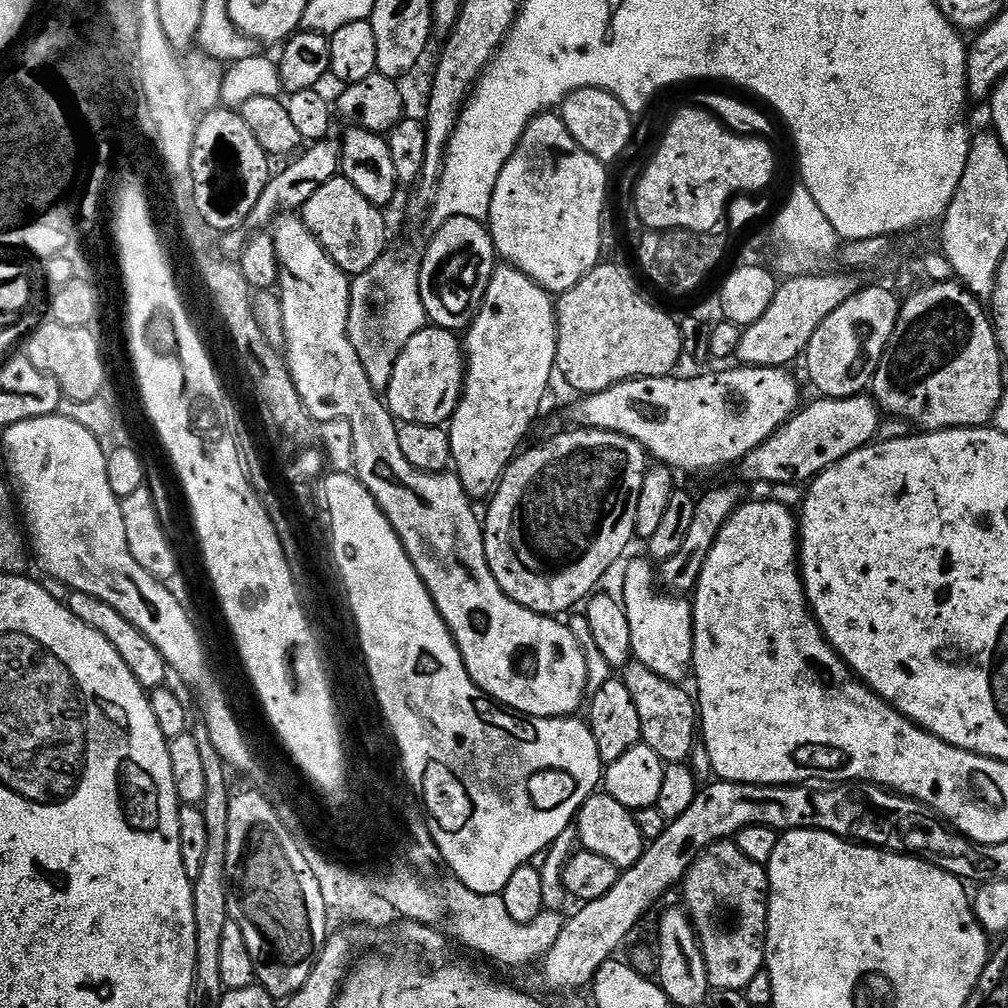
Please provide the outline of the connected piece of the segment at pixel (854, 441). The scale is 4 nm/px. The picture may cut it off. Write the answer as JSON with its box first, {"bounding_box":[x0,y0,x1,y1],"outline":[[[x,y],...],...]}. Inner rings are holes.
{"bounding_box":[742,395,882,486],"outline":[[[871,395],[816,399],[820,400],[813,404],[805,403],[765,444],[759,444],[750,455],[744,457],[742,469],[746,479],[804,486],[854,450],[865,448],[877,439],[882,409]]]}

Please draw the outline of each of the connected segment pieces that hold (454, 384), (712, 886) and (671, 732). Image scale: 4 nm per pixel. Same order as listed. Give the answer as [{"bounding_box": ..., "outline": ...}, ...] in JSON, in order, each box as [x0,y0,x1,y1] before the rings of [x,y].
[{"bounding_box":[386,326,466,425],"outline":[[[425,326],[406,341],[399,349],[400,357],[392,364],[392,378],[386,385],[386,403],[397,421],[404,424],[438,424],[447,425],[464,391],[464,377],[466,375],[466,352],[462,347],[462,340],[455,332],[446,328]]]},{"bounding_box":[682,842,768,992],"outline":[[[734,842],[712,844],[693,862],[691,870],[682,881],[683,888],[683,903],[695,923],[700,948],[706,958],[709,985],[713,989],[739,992],[751,989],[756,975],[765,971],[764,951],[768,937],[768,874],[765,865],[746,858],[746,854],[742,854]]]},{"bounding_box":[622,662,698,764],"outline":[[[633,662],[623,669],[622,679],[642,718],[643,743],[653,748],[668,764],[687,761],[698,744],[697,701],[688,697],[684,686],[654,674],[654,670],[639,662]]]}]

